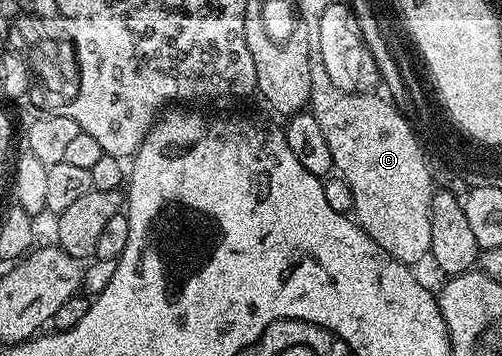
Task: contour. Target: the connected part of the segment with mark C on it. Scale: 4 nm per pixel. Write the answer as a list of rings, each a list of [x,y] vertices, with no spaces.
[[[325,67],[312,69],[312,91],[309,110],[317,117],[325,141],[329,141],[329,153],[333,153],[334,170],[351,190],[353,218],[363,228],[370,239],[385,253],[397,261],[416,265],[431,254],[431,197],[433,194],[433,172],[424,170],[423,159],[415,151],[415,139],[407,135],[403,119],[399,119],[387,104],[377,99],[359,98],[355,95],[339,95]]]

